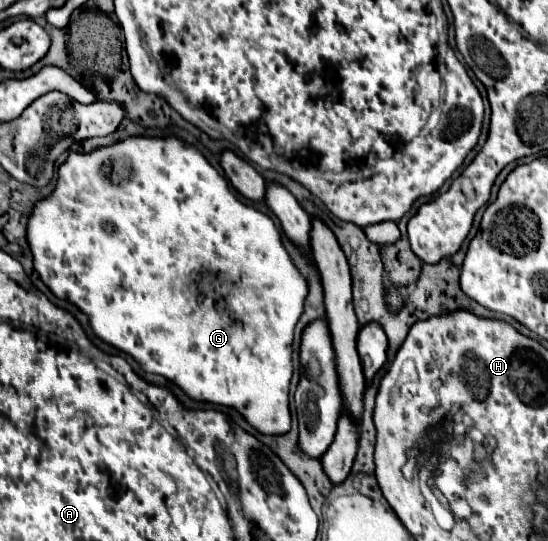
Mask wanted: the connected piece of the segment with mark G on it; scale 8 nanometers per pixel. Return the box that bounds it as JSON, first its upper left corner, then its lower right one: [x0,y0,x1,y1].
[28,137,308,435]

